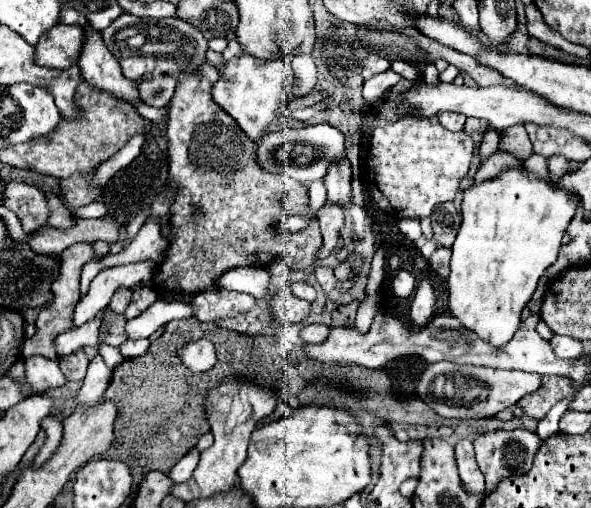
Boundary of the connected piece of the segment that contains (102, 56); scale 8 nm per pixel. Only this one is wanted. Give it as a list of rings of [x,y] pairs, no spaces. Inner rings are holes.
[[[86,24],[86,40],[78,58],[78,66],[80,66],[82,78],[88,84],[100,90],[108,90],[116,98],[122,98],[126,102],[138,100],[136,82],[128,80],[122,74],[122,68],[114,58],[114,54],[106,48],[102,34],[90,24]]]

